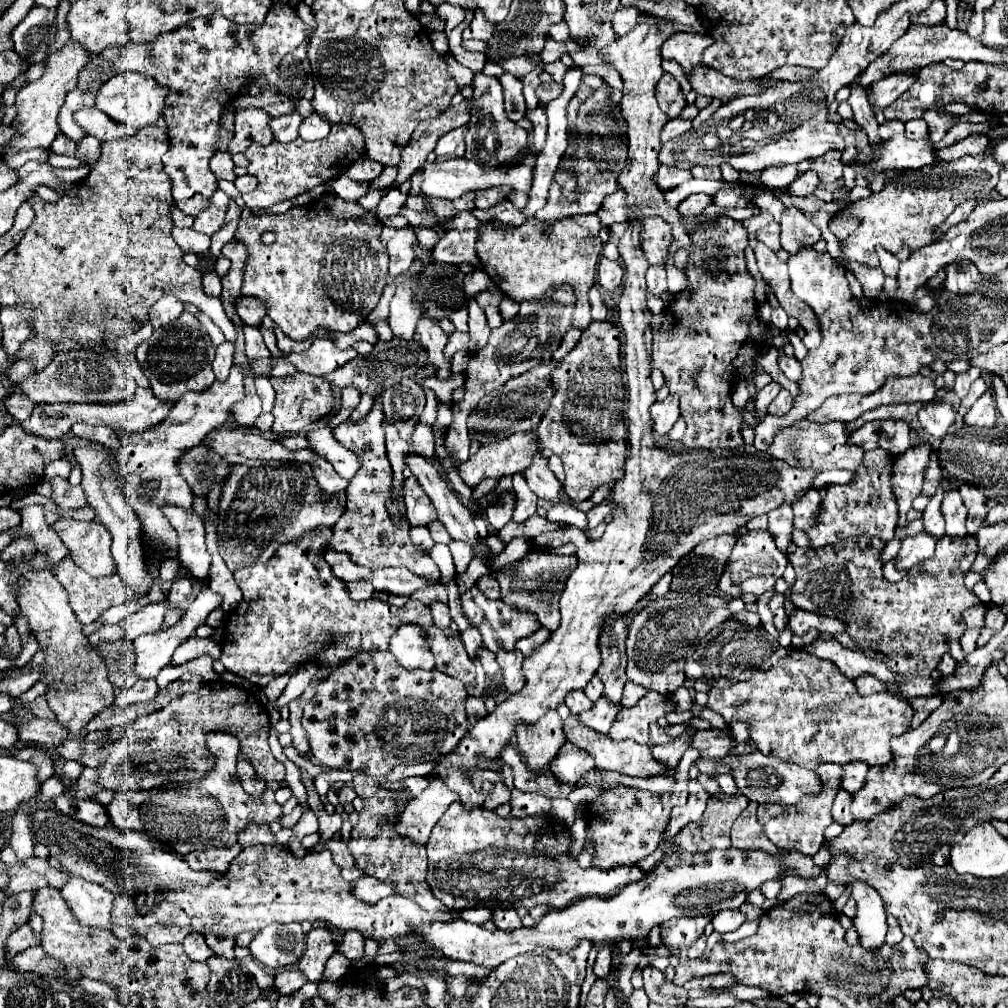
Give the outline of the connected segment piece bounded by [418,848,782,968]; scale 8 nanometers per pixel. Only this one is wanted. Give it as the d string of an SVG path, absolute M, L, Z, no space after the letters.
M728 848L728 850L712 850L712 852L704 852L704 854L690 854L690 852L676 850L666 860L662 860L656 868L652 868L652 872L648 872L648 878L644 878L644 882L634 882L632 886L626 886L622 892L618 892L610 898L582 898L580 902L566 906L564 910L550 910L532 928L518 928L508 934L502 930L488 932L482 926L470 924L466 920L456 920L456 922L448 922L448 924L436 922L436 924L424 926L424 930L420 930L418 944L440 950L444 956L448 956L452 960L464 960L464 962L474 962L478 966L494 968L516 954L526 954L526 952L534 950L536 946L554 948L554 950L570 950L572 946L576 946L576 942L580 942L584 938L594 944L610 944L610 940L640 940L640 938L646 938L654 926L660 926L662 922L672 920L672 918L708 916L708 914L716 914L726 908L738 908L754 888L760 888L762 882L766 882L766 880L780 878L780 874L782 872L780 872L778 858L772 858L760 850Z

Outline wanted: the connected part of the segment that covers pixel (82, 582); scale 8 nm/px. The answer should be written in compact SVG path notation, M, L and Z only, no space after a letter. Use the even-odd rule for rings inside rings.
M36 552L34 558L32 558L32 562L30 562L30 566L32 566L34 570L50 570L50 572L56 576L56 580L66 588L66 592L68 592L68 596L70 596L70 608L74 610L76 618L78 618L82 624L90 624L90 622L94 622L104 610L108 610L108 608L112 608L112 606L124 604L126 600L134 598L134 594L136 594L136 596L142 594L140 590L128 590L126 584L122 584L122 576L120 576L118 572L114 572L114 574L110 574L110 576L104 576L104 578L94 578L94 576L86 574L80 566L76 566L70 558L64 558L64 560L60 560L60 562L50 562L42 552Z

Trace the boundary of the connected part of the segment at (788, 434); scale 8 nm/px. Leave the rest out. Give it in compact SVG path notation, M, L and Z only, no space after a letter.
M806 418L798 420L794 426L782 428L772 446L768 448L768 454L784 460L790 466L798 466L798 468L814 468L816 472L824 472L824 470L832 470L832 468L844 468L844 470L854 470L860 462L862 462L862 448L856 446L846 446L846 432L842 422L828 422L828 424L816 424L816 422L808 422Z

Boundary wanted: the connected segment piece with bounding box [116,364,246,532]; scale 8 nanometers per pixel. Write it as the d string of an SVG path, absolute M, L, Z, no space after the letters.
M234 364L230 370L230 376L224 382L214 382L202 392L186 392L176 402L166 422L160 422L160 426L152 426L144 432L128 434L120 440L120 452L116 456L116 466L118 466L116 472L122 478L124 492L132 494L128 490L134 490L134 498L130 498L134 502L132 506L136 508L138 518L144 520L144 526L150 532L160 530L162 508L174 506L174 508L182 508L188 512L192 510L194 496L186 480L178 474L176 462L184 450L200 444L202 438L212 428L222 426L232 416L234 404L246 396L244 380L246 380L246 372L238 364Z

